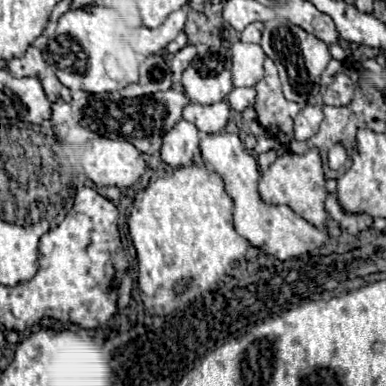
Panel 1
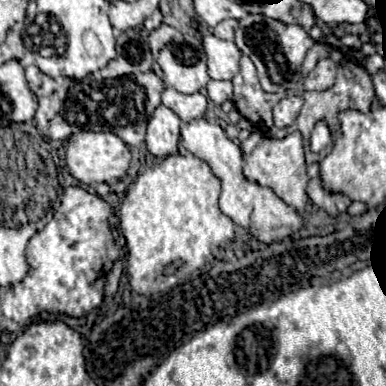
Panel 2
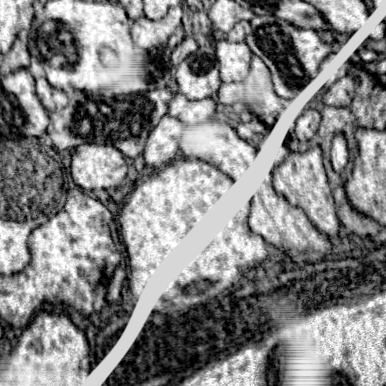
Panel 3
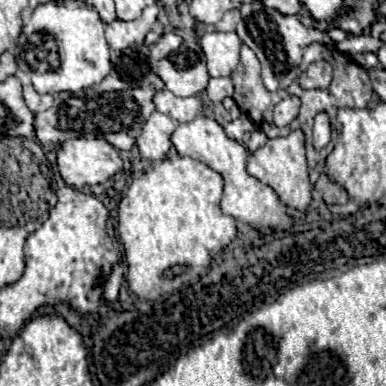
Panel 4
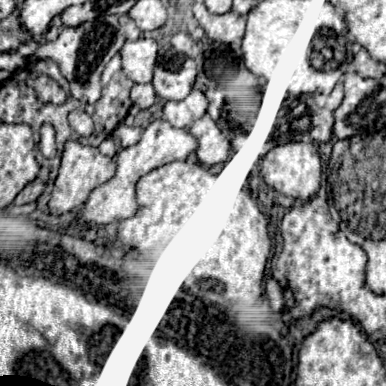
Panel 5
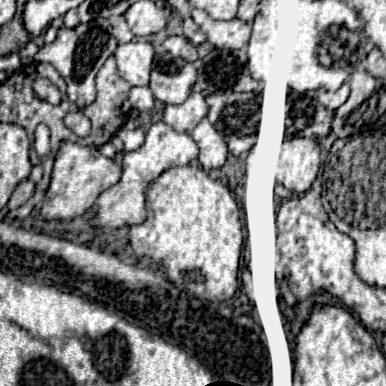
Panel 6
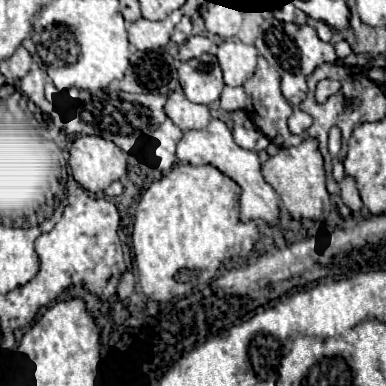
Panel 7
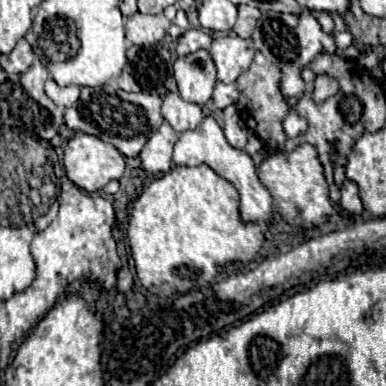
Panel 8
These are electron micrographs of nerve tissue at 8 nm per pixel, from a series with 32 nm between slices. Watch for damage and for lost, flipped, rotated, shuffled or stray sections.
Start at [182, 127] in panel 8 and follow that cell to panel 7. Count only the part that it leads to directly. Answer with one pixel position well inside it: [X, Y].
[188, 116]

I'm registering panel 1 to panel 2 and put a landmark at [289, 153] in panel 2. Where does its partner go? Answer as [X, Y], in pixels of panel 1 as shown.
[307, 169]

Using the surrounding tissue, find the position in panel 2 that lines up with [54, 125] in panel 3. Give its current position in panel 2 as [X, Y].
[44, 111]

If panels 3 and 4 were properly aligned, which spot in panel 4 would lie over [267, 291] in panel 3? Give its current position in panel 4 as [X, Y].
[237, 273]

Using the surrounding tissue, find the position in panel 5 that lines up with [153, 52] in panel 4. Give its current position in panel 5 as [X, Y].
[198, 50]

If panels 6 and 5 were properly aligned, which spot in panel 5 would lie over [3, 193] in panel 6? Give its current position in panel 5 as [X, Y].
[10, 190]

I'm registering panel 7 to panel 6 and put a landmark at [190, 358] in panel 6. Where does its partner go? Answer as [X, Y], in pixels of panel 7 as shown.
[188, 358]

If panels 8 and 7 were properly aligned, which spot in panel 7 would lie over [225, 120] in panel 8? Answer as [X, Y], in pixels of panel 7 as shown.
[232, 121]

